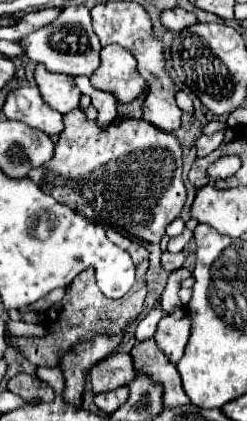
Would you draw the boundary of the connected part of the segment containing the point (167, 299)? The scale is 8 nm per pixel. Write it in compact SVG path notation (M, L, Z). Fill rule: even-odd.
M182 267L182 269L168 275L168 283L166 283L166 289L162 293L162 309L164 309L164 313L172 313L172 311L182 307L182 303L178 299L178 281L186 279L190 275L192 275L192 271L186 269L186 267Z

